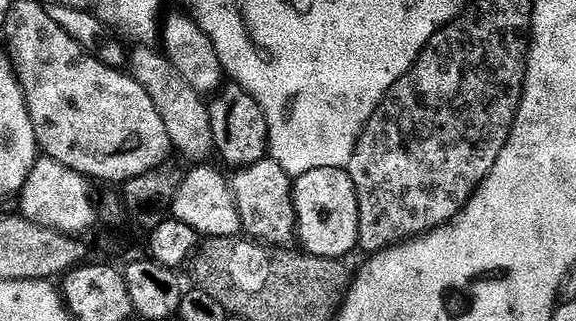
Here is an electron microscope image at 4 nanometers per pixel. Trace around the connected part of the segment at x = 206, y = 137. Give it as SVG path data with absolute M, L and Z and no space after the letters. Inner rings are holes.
M138 45L128 55L128 74L140 84L152 97L152 105L156 105L156 113L160 113L160 121L164 121L164 129L168 129L168 137L176 151L194 159L190 161L206 161L209 155L215 154L212 137L212 121L207 100L197 91L193 91L180 77L180 73L168 61L168 57L157 46Z

